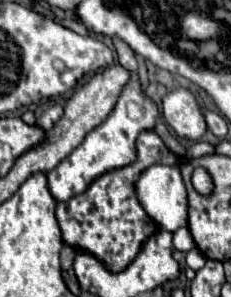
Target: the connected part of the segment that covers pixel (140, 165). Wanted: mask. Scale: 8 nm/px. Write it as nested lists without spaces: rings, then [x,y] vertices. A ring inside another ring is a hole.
[[[154,130],[142,132],[136,140],[136,160],[132,164],[104,172],[82,194],[70,198],[68,202],[56,204],[56,220],[60,224],[64,242],[76,250],[80,248],[84,252],[94,254],[114,272],[126,268],[130,260],[134,260],[134,256],[140,252],[140,246],[146,242],[146,238],[150,238],[158,230],[158,226],[140,206],[134,192],[134,184],[142,170],[146,170],[148,166],[176,162],[178,156],[168,152],[162,138]]]

